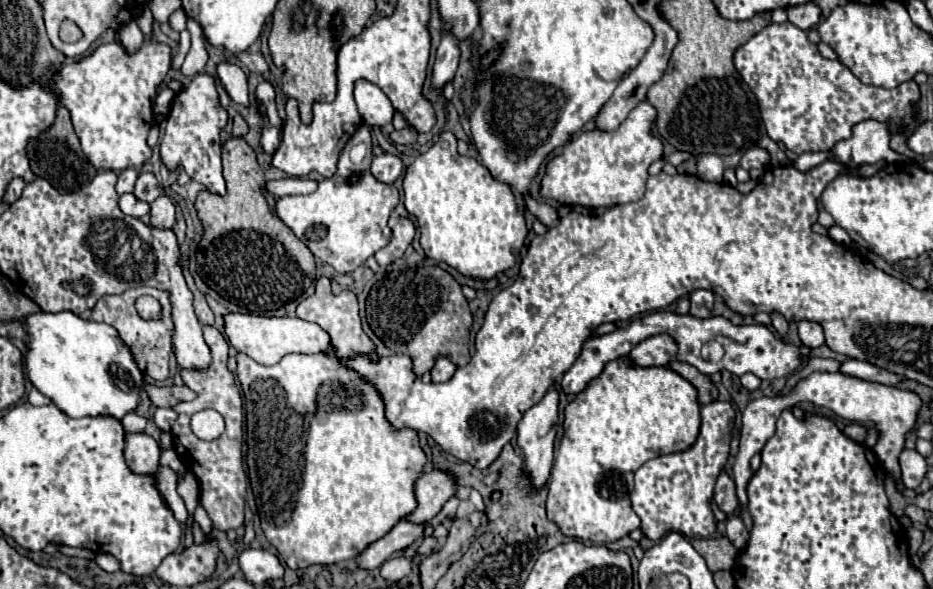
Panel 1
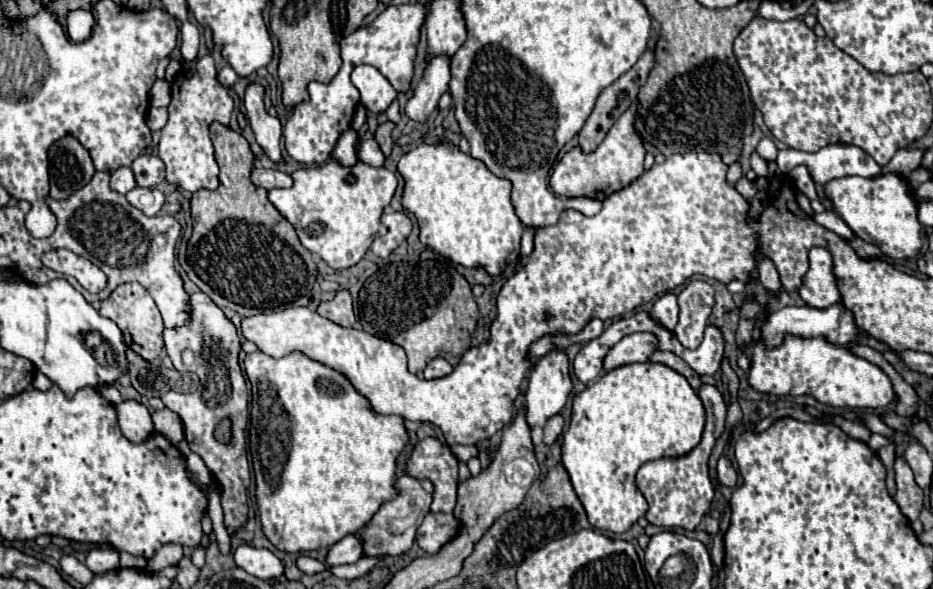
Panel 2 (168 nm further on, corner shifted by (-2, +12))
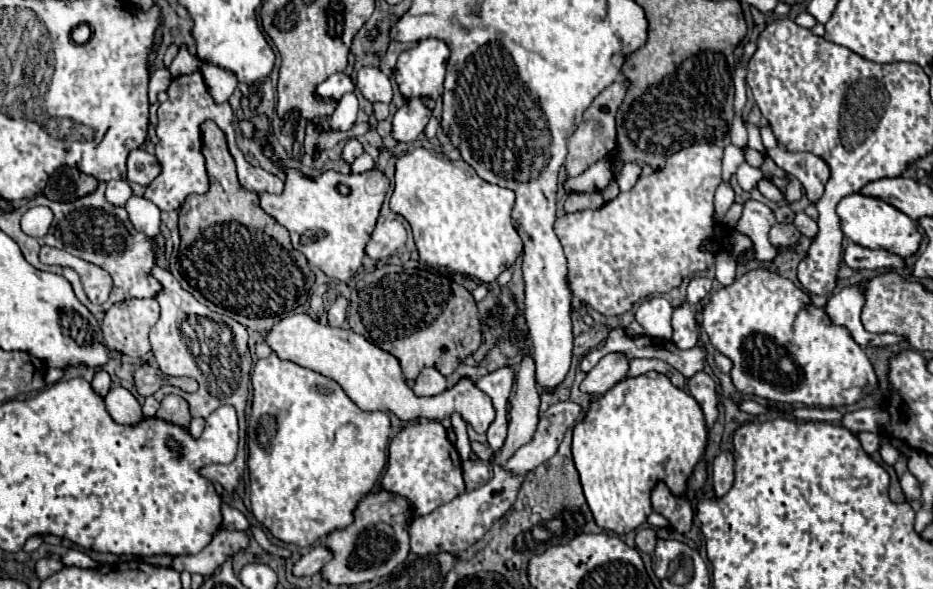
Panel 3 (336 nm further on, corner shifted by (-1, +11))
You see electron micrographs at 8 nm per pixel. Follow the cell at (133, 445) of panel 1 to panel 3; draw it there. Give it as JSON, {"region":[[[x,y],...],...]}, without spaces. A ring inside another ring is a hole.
{"region":[[[124,387],[110,389],[108,395],[104,397],[104,401],[106,401],[106,409],[108,409],[110,417],[114,421],[118,421],[120,425],[138,425],[144,419],[140,403]]]}

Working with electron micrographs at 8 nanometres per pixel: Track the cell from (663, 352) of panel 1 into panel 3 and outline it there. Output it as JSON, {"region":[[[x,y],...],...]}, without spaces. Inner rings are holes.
{"region":[[[608,353],[586,375],[580,389],[586,391],[586,393],[602,395],[602,393],[606,393],[610,387],[614,387],[618,381],[622,381],[626,377],[628,365],[630,365],[630,361],[626,361],[626,357],[622,357],[622,353]]]}

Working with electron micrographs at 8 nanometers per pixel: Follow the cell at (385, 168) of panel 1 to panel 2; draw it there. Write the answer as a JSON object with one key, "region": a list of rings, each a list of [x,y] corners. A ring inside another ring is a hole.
{"region":[[[373,138],[361,142],[361,148],[357,150],[357,156],[359,156],[361,162],[371,164],[371,166],[383,166],[383,162],[385,162],[383,152],[381,152],[379,144],[377,144]]]}

